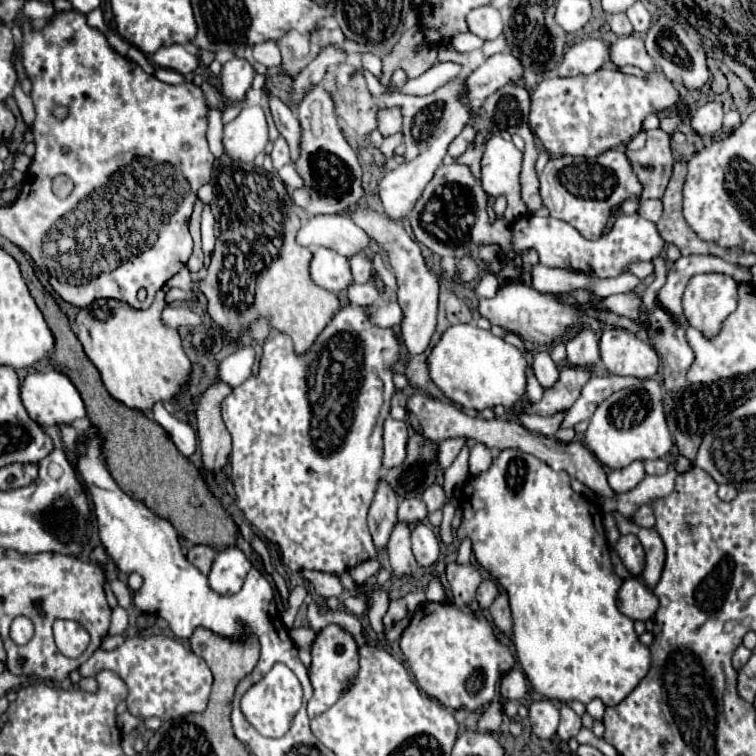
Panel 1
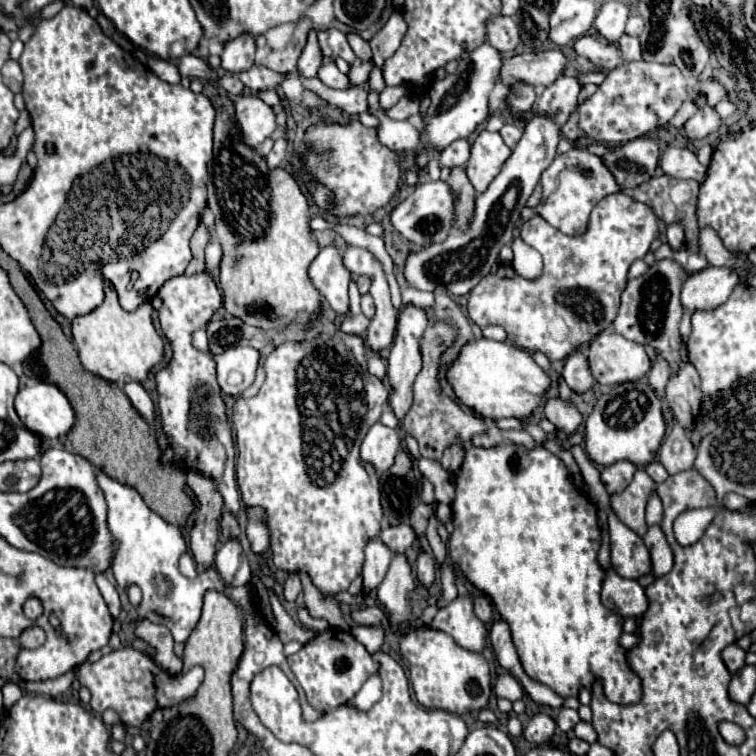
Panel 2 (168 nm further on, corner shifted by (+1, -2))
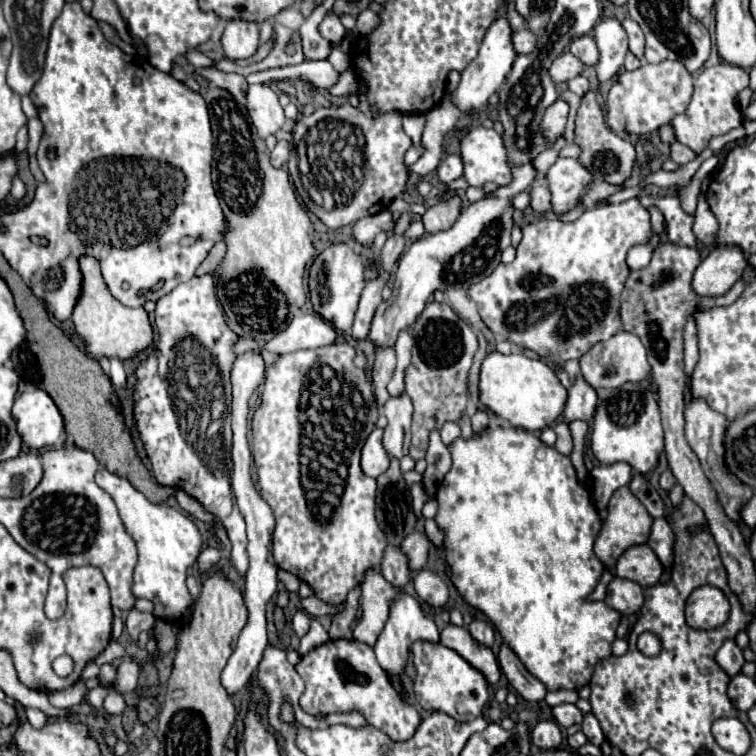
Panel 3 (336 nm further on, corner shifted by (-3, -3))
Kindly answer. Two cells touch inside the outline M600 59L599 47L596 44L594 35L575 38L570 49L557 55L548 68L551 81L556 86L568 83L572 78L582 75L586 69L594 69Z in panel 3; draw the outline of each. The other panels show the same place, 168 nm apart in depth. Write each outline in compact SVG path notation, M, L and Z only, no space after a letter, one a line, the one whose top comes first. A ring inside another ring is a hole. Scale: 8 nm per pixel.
M590 34L575 38L569 50L581 60L586 69L589 69L589 66L591 66L591 69L594 69L598 65L600 53L594 35Z
M570 50L558 54L557 58L553 60L553 63L548 68L551 81L554 81L556 86L562 85L563 82L568 83L572 78L582 75L585 72L586 68L584 64Z

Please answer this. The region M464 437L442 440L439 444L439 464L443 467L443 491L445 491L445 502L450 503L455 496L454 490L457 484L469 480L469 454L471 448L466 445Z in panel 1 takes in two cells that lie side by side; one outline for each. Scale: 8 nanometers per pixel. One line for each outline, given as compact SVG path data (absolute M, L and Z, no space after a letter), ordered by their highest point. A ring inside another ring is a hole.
M464 437L442 440L439 444L439 464L446 470L454 462L462 447L466 445Z
M467 445L462 447L454 462L443 470L443 491L445 491L445 502L450 503L455 496L454 490L457 484L469 480L469 454L471 448Z

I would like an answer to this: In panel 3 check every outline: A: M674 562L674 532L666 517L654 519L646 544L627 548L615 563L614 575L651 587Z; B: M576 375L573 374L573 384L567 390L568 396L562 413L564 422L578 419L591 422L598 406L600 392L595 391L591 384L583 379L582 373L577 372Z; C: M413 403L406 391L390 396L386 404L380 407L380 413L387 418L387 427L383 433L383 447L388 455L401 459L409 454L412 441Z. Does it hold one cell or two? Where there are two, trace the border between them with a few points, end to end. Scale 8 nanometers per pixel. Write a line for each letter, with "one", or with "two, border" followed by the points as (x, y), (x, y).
A: two, border (646, 542), (655, 555), (664, 568)
B: one
C: one

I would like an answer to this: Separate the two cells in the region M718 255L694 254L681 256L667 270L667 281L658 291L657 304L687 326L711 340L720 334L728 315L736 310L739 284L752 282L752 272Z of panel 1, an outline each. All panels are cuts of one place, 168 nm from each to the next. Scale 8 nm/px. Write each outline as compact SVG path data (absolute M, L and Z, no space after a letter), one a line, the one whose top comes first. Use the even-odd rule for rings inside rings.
M694 254L679 257L678 260L671 265L671 268L667 270L667 281L658 291L657 304L660 304L664 309L667 309L668 313L671 313L671 315L677 318L677 320L682 321L683 295L684 292L686 292L686 287L690 282L690 279L692 279L694 275L720 273L732 277L732 280L736 281L736 284L747 284L752 282L752 272L749 268L744 268L738 264L734 264L730 259L724 261L724 259L720 259L720 256L720 254Z
M720 273L694 275L684 292L683 321L687 326L702 333L704 338L711 340L720 334L722 324L728 315L736 310L738 302L739 284L732 280L729 275Z

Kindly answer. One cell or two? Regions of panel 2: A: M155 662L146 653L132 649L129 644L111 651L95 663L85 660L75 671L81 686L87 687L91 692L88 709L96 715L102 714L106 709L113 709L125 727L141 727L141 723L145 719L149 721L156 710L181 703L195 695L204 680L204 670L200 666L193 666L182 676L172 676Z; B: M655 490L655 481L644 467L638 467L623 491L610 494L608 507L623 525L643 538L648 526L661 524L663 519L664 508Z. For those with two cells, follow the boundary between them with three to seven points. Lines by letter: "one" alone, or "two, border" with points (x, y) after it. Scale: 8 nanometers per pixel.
A: one
B: two, border (654, 491), (646, 499), (644, 508), (644, 518), (648, 525)

